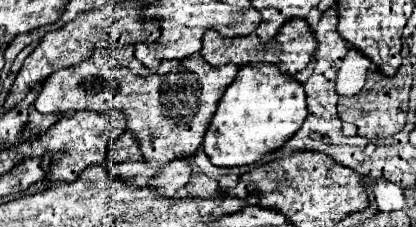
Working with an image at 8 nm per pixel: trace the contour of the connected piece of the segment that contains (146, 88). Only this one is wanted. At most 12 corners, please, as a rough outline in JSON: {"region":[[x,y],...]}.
{"region":[[134,46],[42,84],[40,114],[120,110],[142,160],[196,154],[232,64],[152,74]]}

